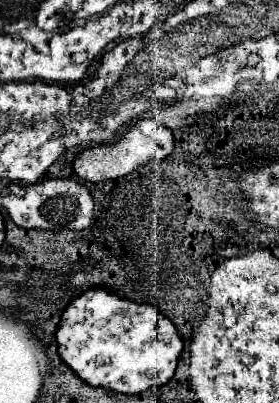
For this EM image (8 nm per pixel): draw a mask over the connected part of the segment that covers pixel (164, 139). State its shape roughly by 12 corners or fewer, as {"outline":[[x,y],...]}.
{"outline":[[141,119],[117,143],[79,153],[79,177],[125,177],[167,159],[175,135]]}

